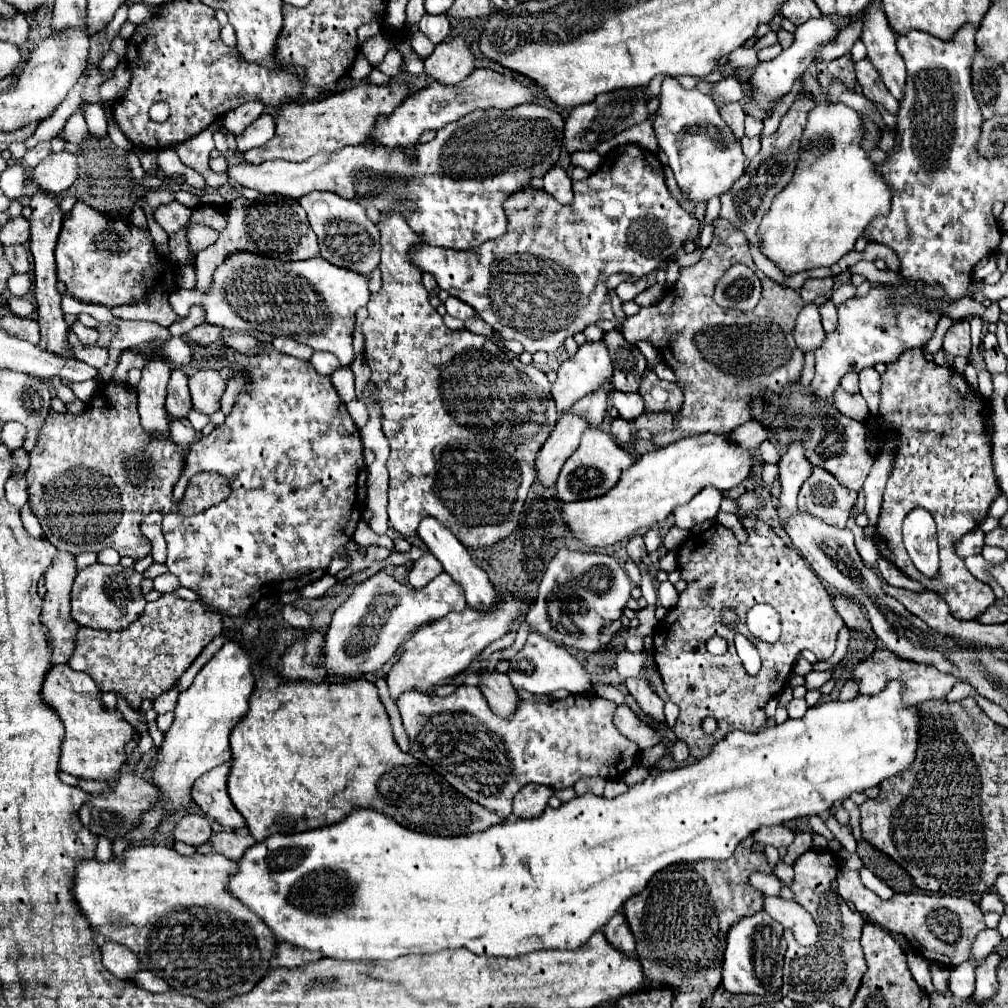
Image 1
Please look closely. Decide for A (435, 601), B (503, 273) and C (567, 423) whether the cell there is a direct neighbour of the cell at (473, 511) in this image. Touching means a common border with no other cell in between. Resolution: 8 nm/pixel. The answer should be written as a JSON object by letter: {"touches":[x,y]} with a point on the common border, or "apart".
{"A":"apart","B":{"touches":[411,260]},"C":{"touches":[541,447]}}

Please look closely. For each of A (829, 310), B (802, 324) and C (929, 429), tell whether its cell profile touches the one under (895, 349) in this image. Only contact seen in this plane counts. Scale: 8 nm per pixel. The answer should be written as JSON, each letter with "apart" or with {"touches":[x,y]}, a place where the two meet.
{"A":{"touches":[837,322]},"B":{"touches":[822,342]},"C":{"touches":[903,352]}}

